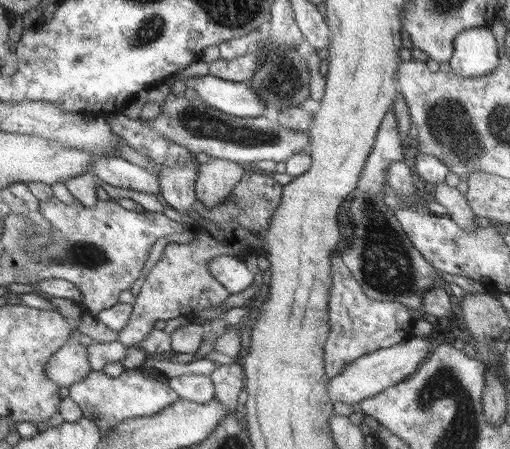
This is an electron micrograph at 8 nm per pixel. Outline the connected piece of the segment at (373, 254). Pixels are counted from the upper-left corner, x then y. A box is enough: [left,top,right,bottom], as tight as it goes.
[340,110,449,310]

